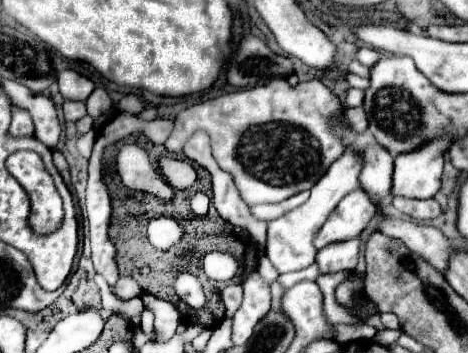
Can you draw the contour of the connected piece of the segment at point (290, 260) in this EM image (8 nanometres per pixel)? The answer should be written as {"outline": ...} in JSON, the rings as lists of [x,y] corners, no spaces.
{"outline":[[[345,148],[345,152],[329,166],[325,176],[311,188],[311,198],[303,206],[269,222],[265,256],[271,260],[271,264],[277,268],[279,274],[303,270],[315,262],[317,248],[313,246],[313,238],[315,238],[319,226],[325,222],[325,218],[331,214],[331,210],[337,206],[337,202],[345,194],[349,194],[351,190],[357,190],[361,186],[361,182],[359,182],[361,168],[363,168],[363,156],[357,152],[357,148]]]}

